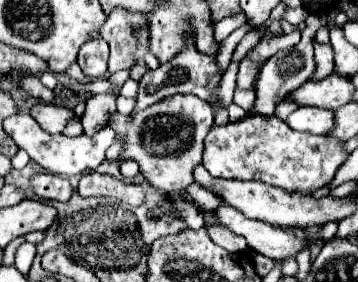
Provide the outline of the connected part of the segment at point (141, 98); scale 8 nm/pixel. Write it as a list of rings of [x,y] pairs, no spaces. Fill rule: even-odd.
[[[188,46],[188,48],[182,50],[178,56],[174,56],[168,64],[162,64],[162,66],[156,68],[156,70],[148,70],[148,72],[142,76],[142,80],[138,82],[138,84],[140,84],[140,90],[138,90],[136,108],[134,108],[132,114],[138,114],[140,110],[152,106],[152,104],[156,104],[156,102],[160,102],[160,100],[164,100],[164,98],[168,98],[168,96],[172,96],[172,94],[178,94],[178,92],[182,92],[182,94],[196,94],[196,96],[200,96],[202,100],[206,100],[212,108],[218,110],[218,108],[222,108],[222,106],[218,104],[218,98],[214,96],[214,88],[220,84],[222,74],[224,74],[224,72],[222,72],[222,68],[218,66],[216,58],[208,58],[208,56],[200,54],[194,46]]]

